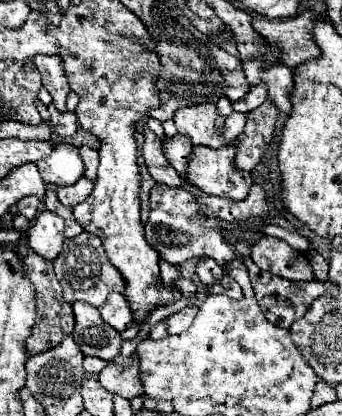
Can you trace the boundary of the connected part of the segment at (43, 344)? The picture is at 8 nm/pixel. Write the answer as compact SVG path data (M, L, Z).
M30 252L28 256L24 256L22 262L24 262L24 274L36 290L36 322L32 326L32 334L26 340L26 354L36 356L40 352L46 352L46 350L58 346L66 336L72 334L74 312L72 312L72 306L68 302L64 302L64 298L62 298L62 286L54 274L50 260L42 258L36 252Z

